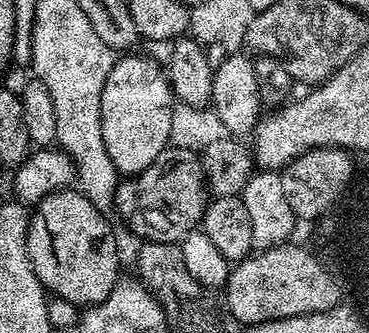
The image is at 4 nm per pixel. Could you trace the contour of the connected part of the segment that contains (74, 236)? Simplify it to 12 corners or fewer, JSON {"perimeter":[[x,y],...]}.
{"perimeter":[[68,187],[34,206],[48,294],[99,305],[119,281],[104,210]]}

